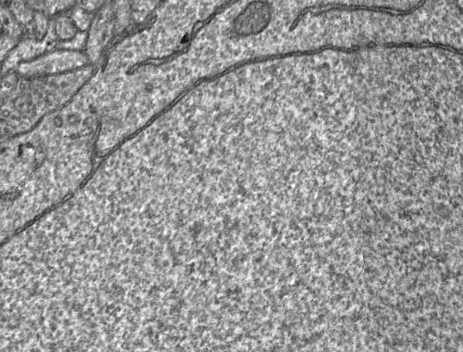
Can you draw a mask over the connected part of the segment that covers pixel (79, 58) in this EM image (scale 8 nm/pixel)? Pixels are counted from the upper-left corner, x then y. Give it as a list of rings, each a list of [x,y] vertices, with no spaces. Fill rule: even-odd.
[[[54,49],[30,61],[19,63],[16,73],[19,77],[30,78],[59,74],[88,64],[83,51]]]

